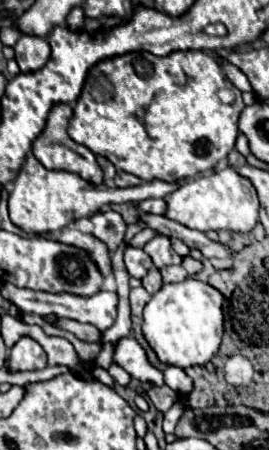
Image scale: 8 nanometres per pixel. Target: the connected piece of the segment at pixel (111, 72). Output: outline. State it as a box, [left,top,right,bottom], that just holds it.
[68,51,244,181]

